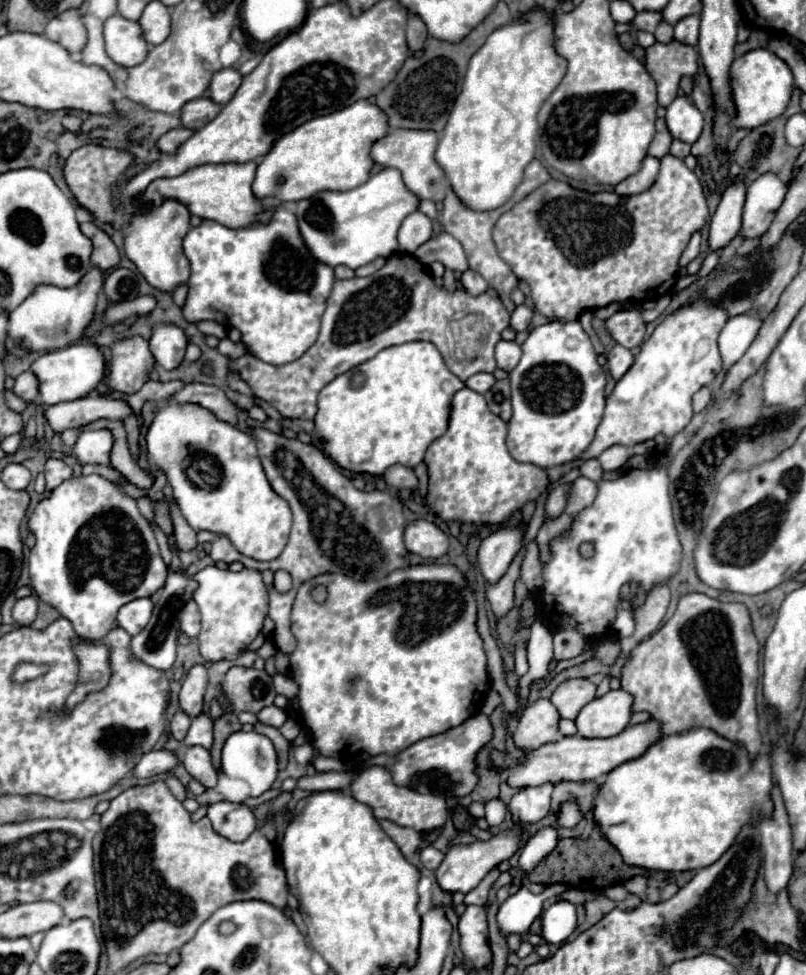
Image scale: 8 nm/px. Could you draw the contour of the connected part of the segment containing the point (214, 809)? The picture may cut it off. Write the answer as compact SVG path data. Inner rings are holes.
M217 802L217 804L209 806L207 816L211 818L213 828L221 836L225 836L229 840L235 840L235 842L245 840L257 828L255 816L253 816L251 808L245 806L245 804Z

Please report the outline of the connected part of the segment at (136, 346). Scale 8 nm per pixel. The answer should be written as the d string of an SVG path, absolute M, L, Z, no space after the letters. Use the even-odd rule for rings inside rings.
M131 336L111 346L111 362L125 362L125 394L135 394L149 380L155 358L143 336Z

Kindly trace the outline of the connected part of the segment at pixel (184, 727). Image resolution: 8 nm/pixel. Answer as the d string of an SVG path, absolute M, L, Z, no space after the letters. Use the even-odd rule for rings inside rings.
M177 710L175 716L173 716L173 720L171 720L171 734L177 740L183 740L185 732L189 730L189 724L191 724L191 718L183 710Z

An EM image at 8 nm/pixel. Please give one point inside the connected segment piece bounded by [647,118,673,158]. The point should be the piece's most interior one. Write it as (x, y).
(659, 147)

